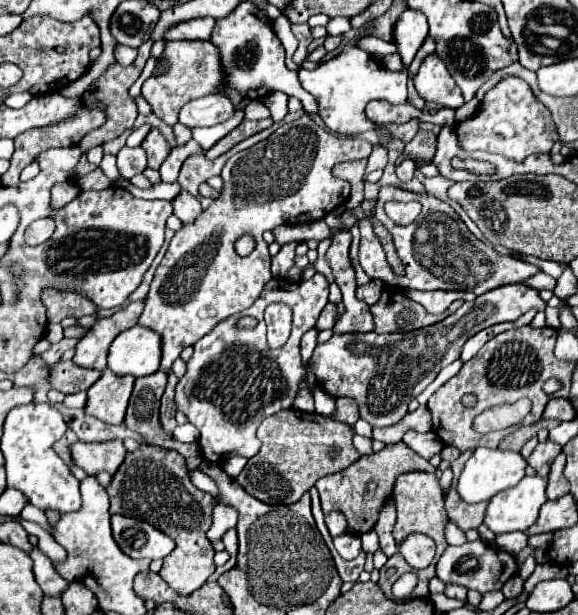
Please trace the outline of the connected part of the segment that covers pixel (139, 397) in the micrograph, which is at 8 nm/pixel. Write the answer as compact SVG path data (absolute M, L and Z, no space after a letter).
M155 371L153 375L135 379L135 387L129 399L125 425L145 435L149 443L163 445L165 433L159 427L159 399L167 387L167 373Z

